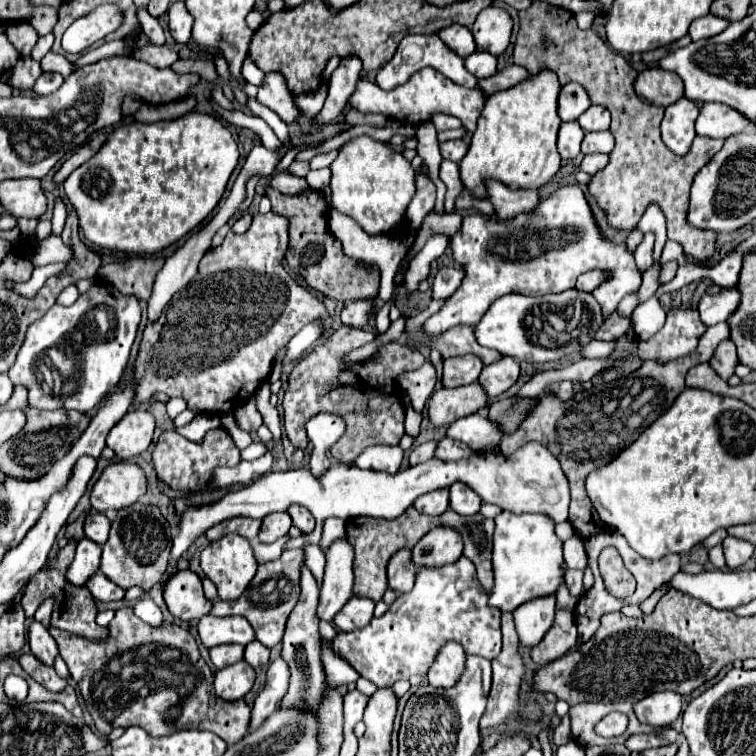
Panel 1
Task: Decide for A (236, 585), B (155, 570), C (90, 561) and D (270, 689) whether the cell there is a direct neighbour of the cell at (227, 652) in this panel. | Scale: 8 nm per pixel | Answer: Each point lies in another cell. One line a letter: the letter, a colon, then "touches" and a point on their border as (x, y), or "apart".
A: apart
B: apart
C: apart
D: apart

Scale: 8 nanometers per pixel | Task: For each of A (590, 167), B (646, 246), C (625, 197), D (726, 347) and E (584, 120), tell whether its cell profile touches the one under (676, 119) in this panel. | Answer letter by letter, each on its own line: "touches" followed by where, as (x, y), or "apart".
A: apart
B: apart
C: touches (666, 144)
D: apart
E: apart

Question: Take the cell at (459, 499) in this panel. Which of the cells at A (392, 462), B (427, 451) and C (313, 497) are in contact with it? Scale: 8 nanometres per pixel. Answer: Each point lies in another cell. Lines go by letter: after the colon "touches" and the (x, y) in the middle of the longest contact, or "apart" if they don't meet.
A: apart
B: apart
C: touches (468, 487)

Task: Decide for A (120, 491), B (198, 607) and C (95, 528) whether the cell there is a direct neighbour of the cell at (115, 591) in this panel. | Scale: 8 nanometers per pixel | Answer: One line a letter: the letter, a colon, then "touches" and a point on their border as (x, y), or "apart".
A: apart
B: apart
C: apart

